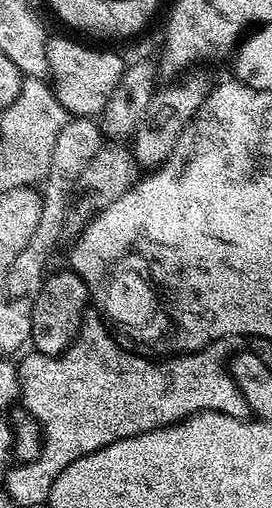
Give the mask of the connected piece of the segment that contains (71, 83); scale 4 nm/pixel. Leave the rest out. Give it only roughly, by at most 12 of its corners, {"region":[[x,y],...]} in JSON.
{"region":[[47,41],[50,84],[73,117],[99,117],[122,78],[116,52]]}

